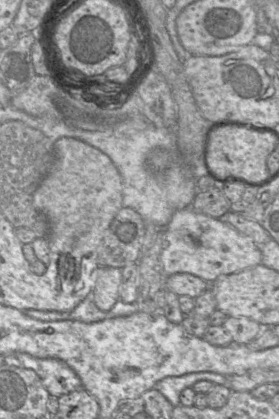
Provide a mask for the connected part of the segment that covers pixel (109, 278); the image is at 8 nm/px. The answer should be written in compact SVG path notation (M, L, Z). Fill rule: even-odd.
M100 267L94 278L91 291L95 305L102 311L109 311L120 299L122 271L119 268Z

